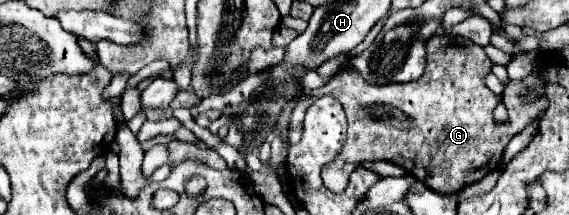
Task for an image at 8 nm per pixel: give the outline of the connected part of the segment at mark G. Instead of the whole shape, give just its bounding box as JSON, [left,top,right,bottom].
[289,36,521,194]

